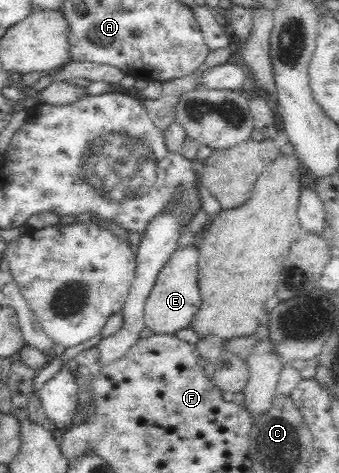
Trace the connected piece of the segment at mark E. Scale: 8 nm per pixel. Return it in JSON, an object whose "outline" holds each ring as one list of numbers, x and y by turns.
{"outline":[[195,243,180,246,160,271,156,286,150,292,145,304,143,314,145,327,148,327,153,334,172,335,178,330,189,327,190,321,201,303,200,292,196,286,198,260,199,249]]}

